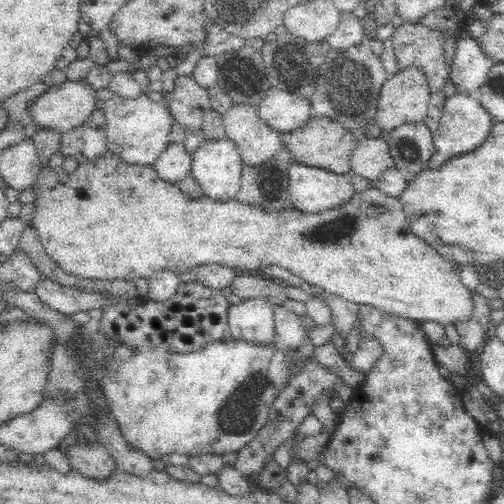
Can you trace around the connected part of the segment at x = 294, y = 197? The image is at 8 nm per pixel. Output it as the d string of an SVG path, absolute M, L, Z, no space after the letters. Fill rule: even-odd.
M294 161L289 166L289 205L302 211L326 210L355 193L351 176Z

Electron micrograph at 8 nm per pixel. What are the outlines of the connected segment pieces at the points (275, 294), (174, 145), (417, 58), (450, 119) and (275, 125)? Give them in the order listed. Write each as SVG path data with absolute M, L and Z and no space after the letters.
M260 274L237 275L228 292L233 292L243 300L262 298L272 305L285 306L290 301L285 283L274 278L268 279Z
M185 141L168 142L153 165L161 179L175 183L191 171L192 154Z
M404 22L391 36L398 67L416 65L426 73L433 91L439 92L449 79L444 61L445 32L423 26L419 23Z
M459 93L446 98L439 126L433 136L433 151L426 169L440 170L446 162L460 158L476 150L489 136L495 120L480 101L474 100L468 93Z
M268 88L258 106L266 124L281 134L304 128L314 117L308 97L278 88Z

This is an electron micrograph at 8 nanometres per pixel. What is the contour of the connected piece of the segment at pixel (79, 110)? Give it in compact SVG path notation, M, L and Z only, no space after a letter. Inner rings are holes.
M82 80L51 86L32 108L38 126L58 127L64 132L84 122L96 108L96 90Z

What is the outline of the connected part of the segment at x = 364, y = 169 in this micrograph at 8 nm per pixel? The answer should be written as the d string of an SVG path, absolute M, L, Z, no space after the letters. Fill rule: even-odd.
M382 136L360 137L350 161L352 161L352 175L358 174L369 180L376 180L383 170L395 166L388 139Z

